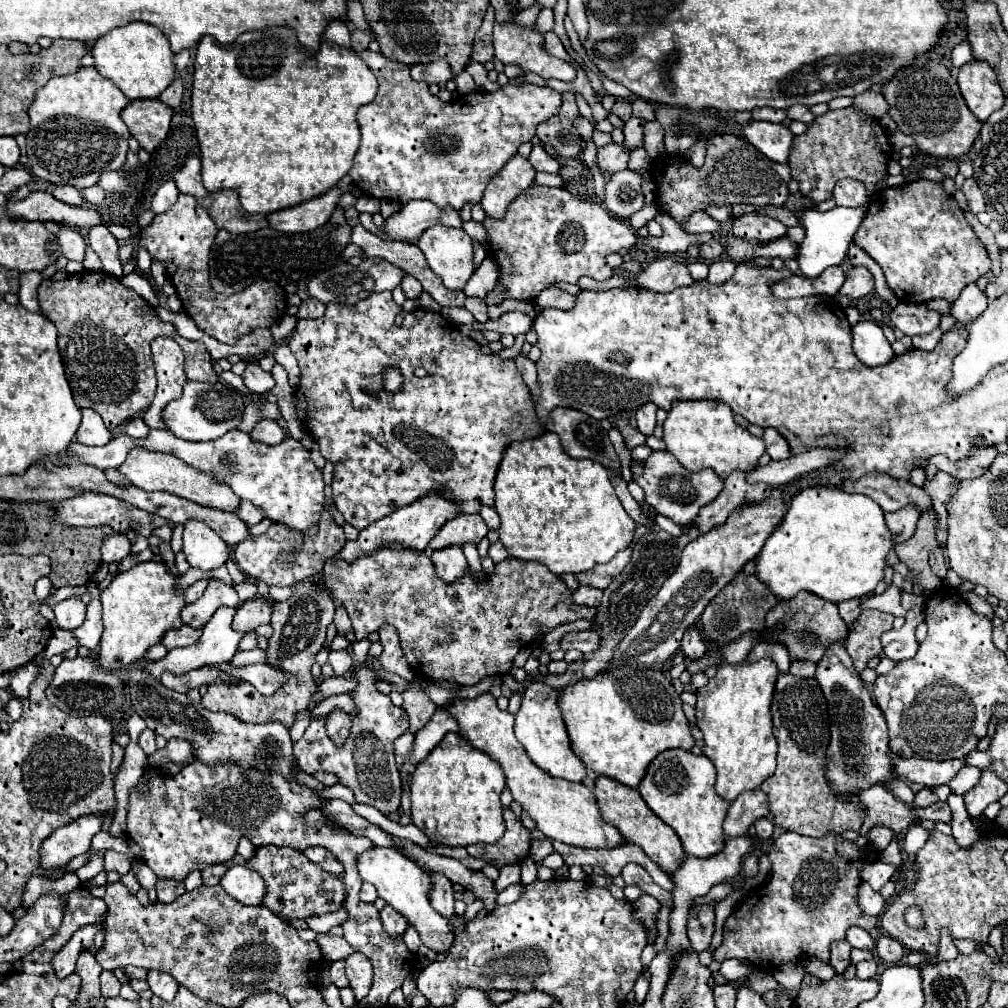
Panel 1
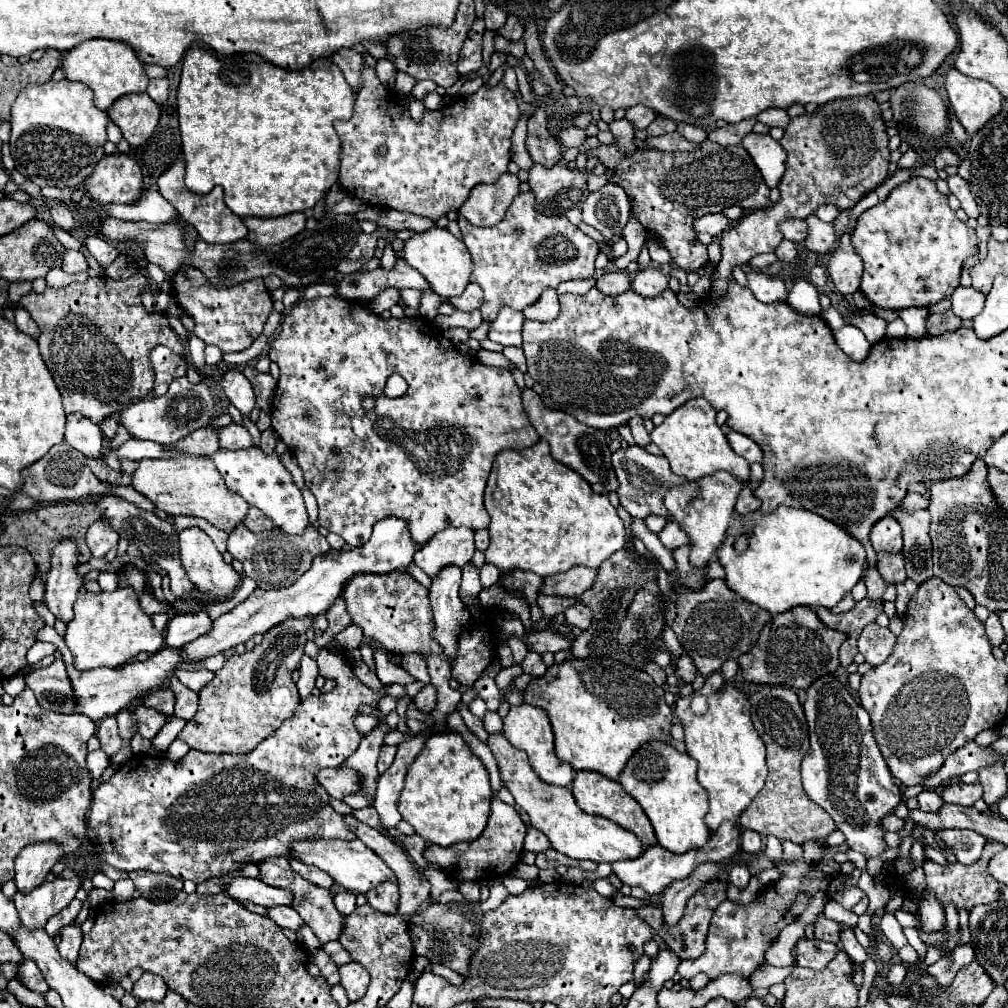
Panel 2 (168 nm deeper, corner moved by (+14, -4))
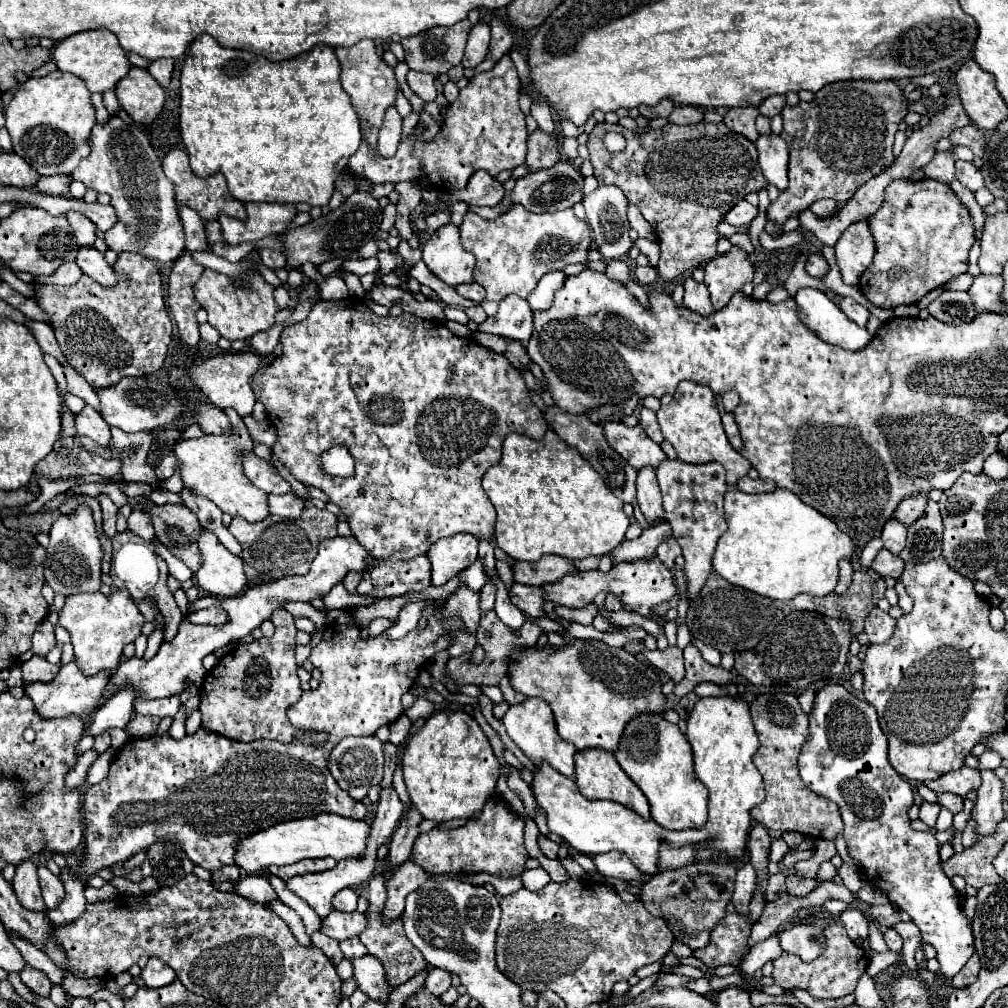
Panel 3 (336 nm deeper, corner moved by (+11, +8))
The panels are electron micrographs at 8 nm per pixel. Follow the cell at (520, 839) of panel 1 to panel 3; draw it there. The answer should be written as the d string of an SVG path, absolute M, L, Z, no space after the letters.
M494 796L484 804L484 810L478 818L468 820L460 828L452 830L430 830L420 834L414 842L412 858L428 872L456 872L456 874L502 874L502 876L520 876L524 872L524 862L528 858L524 844L524 816L514 812L502 798Z

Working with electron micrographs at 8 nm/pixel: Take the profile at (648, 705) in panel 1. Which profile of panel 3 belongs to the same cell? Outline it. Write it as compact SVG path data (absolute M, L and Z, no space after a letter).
M570 640L562 648L530 648L522 650L522 654L514 654L514 664L508 670L510 684L516 692L524 696L538 696L546 700L554 712L558 734L576 746L576 750L586 748L604 748L608 752L616 750L616 742L620 742L620 734L624 726L636 718L636 714L652 712L662 714L666 710L666 696L662 694L662 678L658 672L644 660L626 652L624 648L612 648L598 640Z

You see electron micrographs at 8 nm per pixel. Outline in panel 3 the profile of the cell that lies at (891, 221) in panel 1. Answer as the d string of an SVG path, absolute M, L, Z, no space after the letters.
M932 178L892 180L884 190L882 206L868 218L868 226L876 242L876 254L858 286L876 306L916 304L930 290L968 270L974 222L968 208L944 182Z

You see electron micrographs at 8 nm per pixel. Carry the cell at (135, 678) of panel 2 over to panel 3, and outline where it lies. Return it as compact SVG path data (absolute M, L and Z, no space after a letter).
M72 660L60 668L60 672L56 674L56 678L52 682L28 684L28 686L24 686L24 692L32 698L36 710L42 718L64 718L70 714L90 716L98 708L102 708L112 696L116 696L116 692L106 692L110 686L110 680L112 680L112 674L108 674L108 672L84 676L84 672L76 666L76 660Z

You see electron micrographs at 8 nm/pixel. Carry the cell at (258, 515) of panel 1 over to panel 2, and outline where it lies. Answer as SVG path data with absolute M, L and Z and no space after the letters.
M255 506L249 508L249 518L245 518L245 526L253 532L263 532L263 530L271 530L275 528L275 524Z

